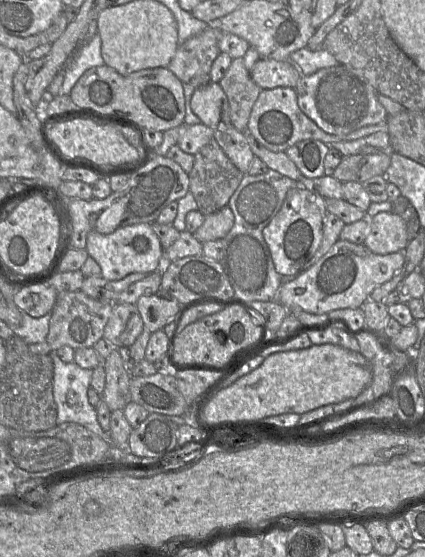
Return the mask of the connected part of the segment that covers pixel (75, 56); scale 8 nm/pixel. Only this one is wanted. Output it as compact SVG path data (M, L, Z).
M96 34L88 42L81 43L66 61L59 95L69 95L85 71L104 64L101 55L101 38Z

